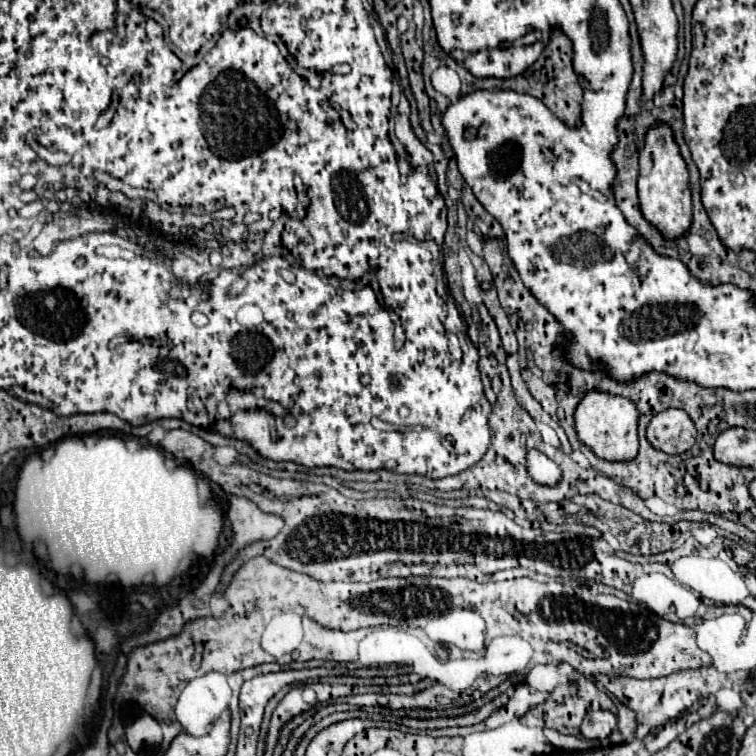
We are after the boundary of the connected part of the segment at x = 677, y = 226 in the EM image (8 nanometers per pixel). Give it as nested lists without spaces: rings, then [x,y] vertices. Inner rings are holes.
[[[655,124],[649,128],[645,146],[639,152],[639,200],[645,220],[653,224],[665,240],[677,240],[689,232],[693,222],[689,172],[667,124]]]

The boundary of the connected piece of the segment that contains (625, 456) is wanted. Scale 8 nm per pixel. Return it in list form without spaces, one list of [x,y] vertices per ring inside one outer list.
[[[589,392],[575,412],[575,430],[579,442],[585,444],[597,458],[607,462],[631,462],[637,456],[637,408],[631,400],[609,396],[603,392]]]

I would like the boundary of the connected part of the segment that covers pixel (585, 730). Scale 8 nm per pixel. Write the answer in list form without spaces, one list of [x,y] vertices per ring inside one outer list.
[[[595,710],[589,712],[581,724],[581,734],[589,740],[603,740],[607,738],[617,726],[617,716],[609,710]]]

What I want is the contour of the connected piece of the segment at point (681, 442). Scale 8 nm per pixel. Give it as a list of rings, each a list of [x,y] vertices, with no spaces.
[[[669,408],[655,414],[647,426],[649,444],[665,454],[687,452],[695,444],[695,438],[695,424],[687,416],[687,412],[679,408]]]

